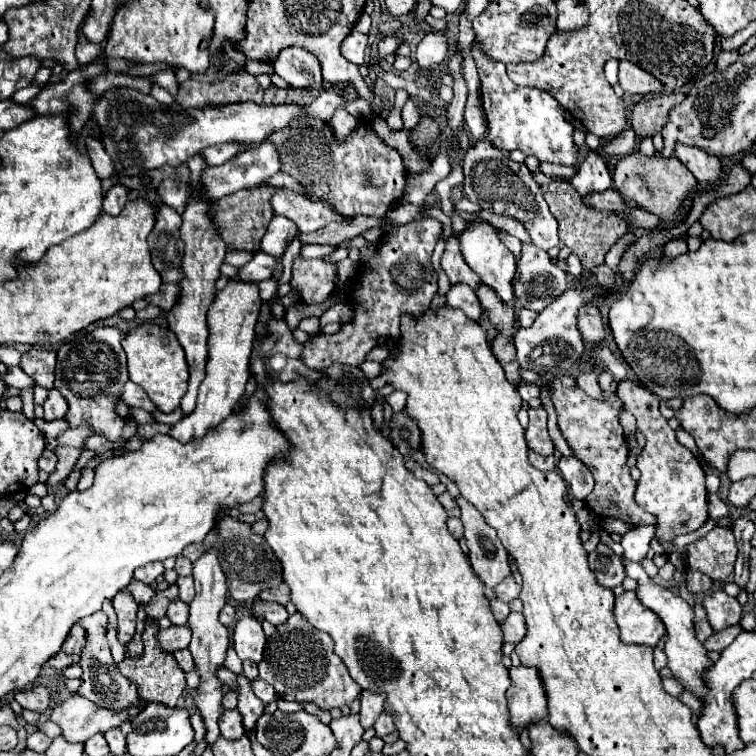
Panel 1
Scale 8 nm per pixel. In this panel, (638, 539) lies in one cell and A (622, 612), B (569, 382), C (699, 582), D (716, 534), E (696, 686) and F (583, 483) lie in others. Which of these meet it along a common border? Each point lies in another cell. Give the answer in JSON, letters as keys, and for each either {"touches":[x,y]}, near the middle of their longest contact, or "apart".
{"A":"apart","B":{"touches":[644,524]},"C":"apart","D":"apart","E":{"touches":[631,560]},"F":"apart"}

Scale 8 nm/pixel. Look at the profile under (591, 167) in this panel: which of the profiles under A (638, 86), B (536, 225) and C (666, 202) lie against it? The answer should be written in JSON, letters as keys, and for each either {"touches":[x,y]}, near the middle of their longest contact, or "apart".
{"A":"apart","B":"apart","C":{"touches":[611,177]}}

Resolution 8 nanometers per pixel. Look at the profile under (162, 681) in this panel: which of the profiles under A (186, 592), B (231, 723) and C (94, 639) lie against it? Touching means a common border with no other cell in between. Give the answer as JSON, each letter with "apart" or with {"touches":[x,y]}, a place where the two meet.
{"A":"apart","B":"apart","C":{"touches":[130,680]}}

